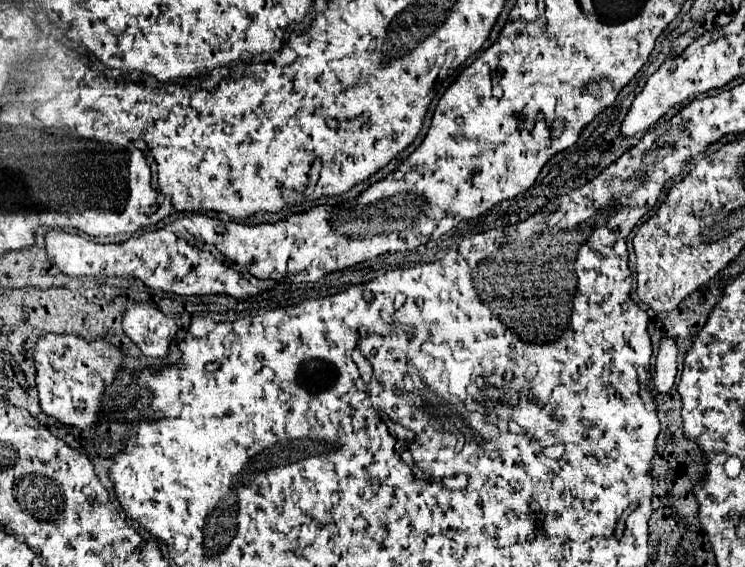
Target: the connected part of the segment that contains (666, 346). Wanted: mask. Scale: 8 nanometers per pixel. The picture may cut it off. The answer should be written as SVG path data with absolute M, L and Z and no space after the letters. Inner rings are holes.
M665 337L661 340L661 348L657 354L655 366L655 386L659 392L669 392L677 374L677 346L672 338Z

